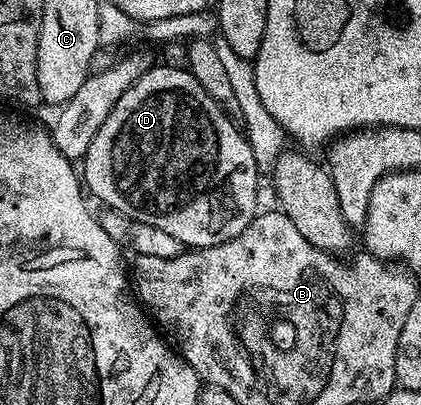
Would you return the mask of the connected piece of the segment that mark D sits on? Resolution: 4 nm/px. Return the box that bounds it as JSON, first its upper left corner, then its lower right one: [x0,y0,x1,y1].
[83,64,259,249]

